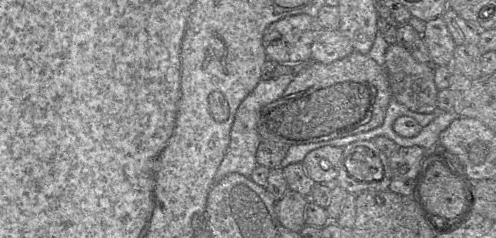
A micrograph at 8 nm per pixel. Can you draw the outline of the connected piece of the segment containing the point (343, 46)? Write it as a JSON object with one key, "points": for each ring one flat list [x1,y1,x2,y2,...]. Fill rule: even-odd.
{"points":[[322,30,311,47,311,61,330,63,354,51,350,40,339,30]]}

